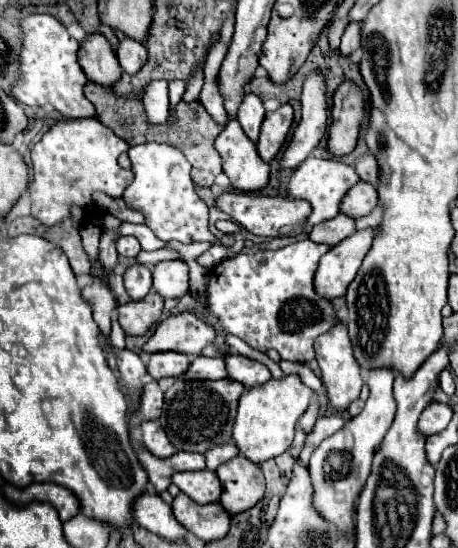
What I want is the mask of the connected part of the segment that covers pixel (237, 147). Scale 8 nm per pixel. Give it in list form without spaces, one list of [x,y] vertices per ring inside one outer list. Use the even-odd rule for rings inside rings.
[[[231,120],[215,142],[223,158],[223,172],[239,192],[259,192],[269,184],[269,164],[257,152],[257,146],[245,136],[241,124]]]

